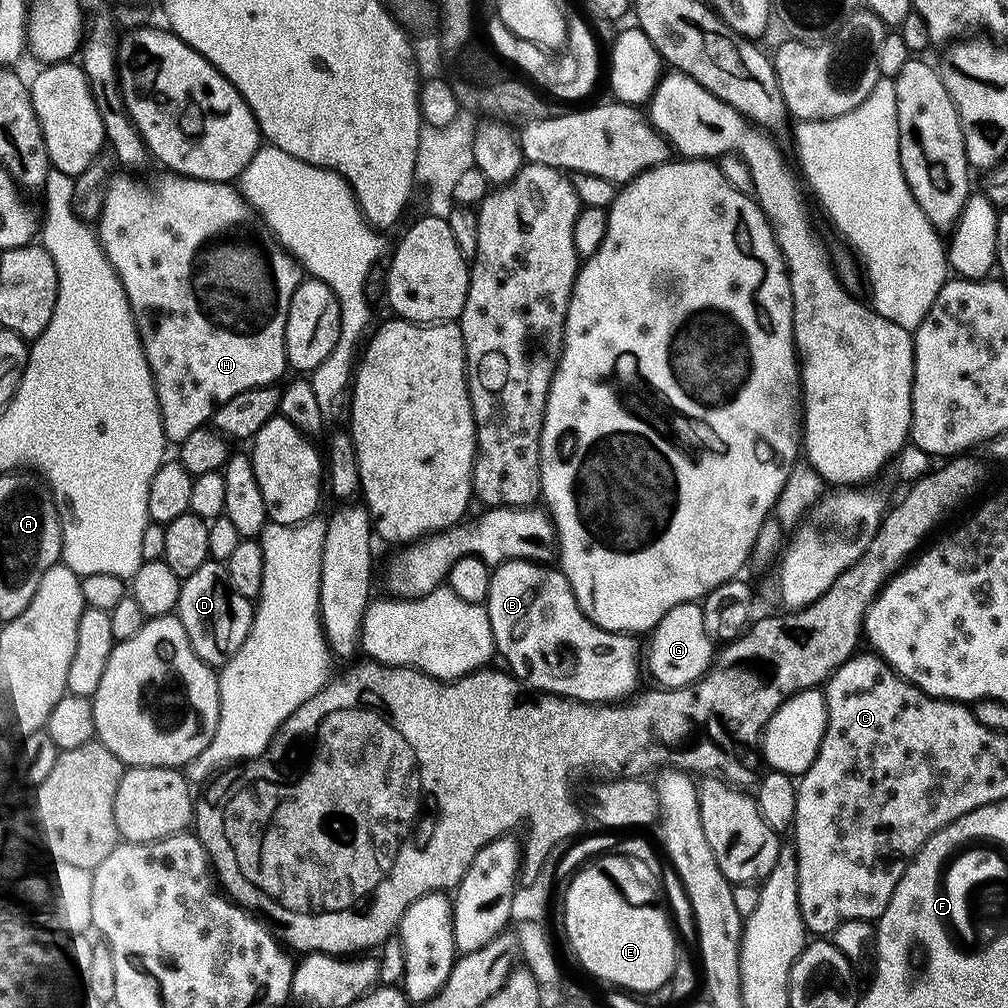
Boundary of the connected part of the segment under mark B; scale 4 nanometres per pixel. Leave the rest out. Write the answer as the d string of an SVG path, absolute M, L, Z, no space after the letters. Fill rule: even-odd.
M532 560L503 561L492 568L486 607L499 659L501 656L508 663L507 671L525 689L540 694L567 696L570 700L582 700L585 704L611 704L627 701L641 687L642 648L636 645L637 637L608 632L590 622L578 606L578 598L574 598L574 590L559 567Z

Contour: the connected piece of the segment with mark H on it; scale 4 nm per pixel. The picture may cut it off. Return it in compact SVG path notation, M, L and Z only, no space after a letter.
M164 174L153 184L144 180L135 180L135 175L113 175L107 183L102 202L102 210L98 219L98 235L100 245L118 278L122 282L122 290L126 290L126 298L132 307L132 317L142 342L142 350L146 354L146 362L152 371L152 381L156 387L156 397L160 403L160 417L164 427L165 441L180 445L190 438L194 430L205 427L212 415L223 404L230 402L234 394L251 388L266 388L275 385L276 379L288 368L288 355L284 339L286 338L286 314L290 310L290 298L294 298L294 290L302 279L302 269L289 252L258 223L257 213L251 204L240 195L231 183L218 180L199 180L193 176Z

